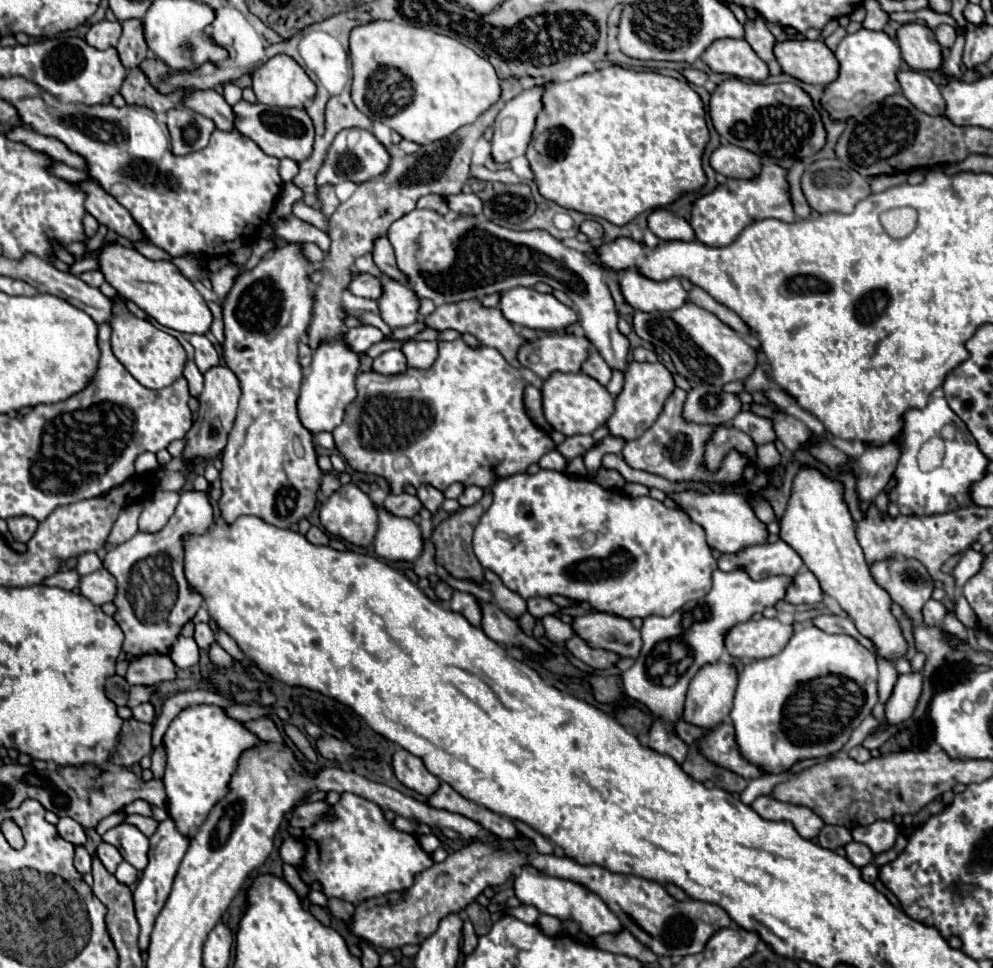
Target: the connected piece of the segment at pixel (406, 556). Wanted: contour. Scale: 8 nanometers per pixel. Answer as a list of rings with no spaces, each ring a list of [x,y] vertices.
[[[379,511],[379,529],[375,535],[375,553],[387,561],[415,561],[423,549],[421,529],[413,519],[393,517]]]

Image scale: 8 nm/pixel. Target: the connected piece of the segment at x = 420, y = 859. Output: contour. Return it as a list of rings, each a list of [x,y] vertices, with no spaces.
[[[341,793],[339,803],[315,825],[303,829],[301,839],[305,845],[303,863],[297,867],[301,879],[307,885],[317,881],[327,897],[337,897],[353,905],[391,891],[407,891],[415,875],[433,865],[431,855],[423,851],[417,837],[397,831],[377,803],[355,793]]]

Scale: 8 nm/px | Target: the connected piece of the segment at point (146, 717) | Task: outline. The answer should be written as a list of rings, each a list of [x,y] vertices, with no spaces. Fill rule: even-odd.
[[[141,703],[137,707],[133,707],[133,717],[145,723],[151,723],[155,719],[155,707],[151,703]]]

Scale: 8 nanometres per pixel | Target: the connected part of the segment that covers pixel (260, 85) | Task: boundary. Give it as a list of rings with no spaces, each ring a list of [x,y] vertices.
[[[275,55],[253,71],[259,103],[273,107],[305,107],[315,97],[315,83],[289,55]]]

